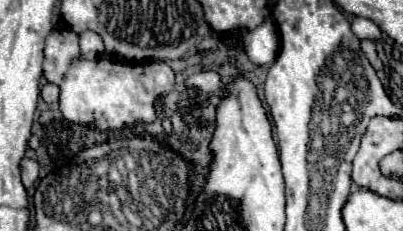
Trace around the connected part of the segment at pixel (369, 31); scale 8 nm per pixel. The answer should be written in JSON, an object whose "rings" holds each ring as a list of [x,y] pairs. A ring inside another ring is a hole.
{"rings":[[[354,18],[354,20],[352,20],[352,30],[354,30],[354,34],[356,34],[358,38],[382,40],[382,32],[380,32],[380,28],[378,28],[374,22],[366,20],[366,18]]]}

